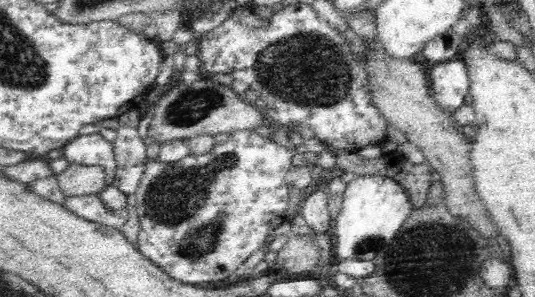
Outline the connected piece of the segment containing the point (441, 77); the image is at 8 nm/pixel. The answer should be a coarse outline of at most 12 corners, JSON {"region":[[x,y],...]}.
{"region":[[464,60],[436,64],[432,98],[444,112],[464,106],[472,88]]}

